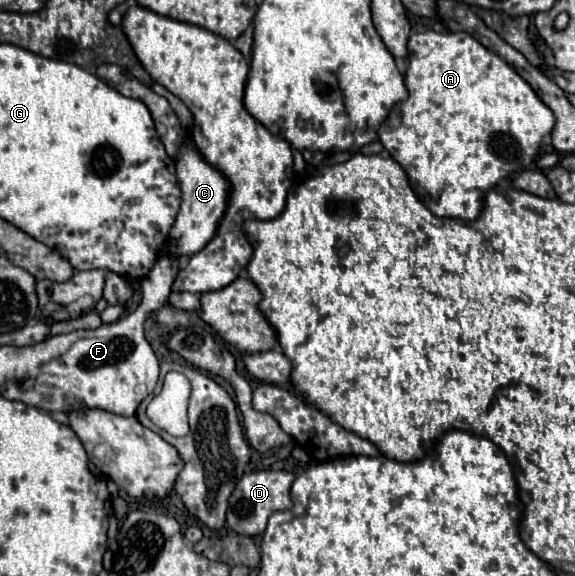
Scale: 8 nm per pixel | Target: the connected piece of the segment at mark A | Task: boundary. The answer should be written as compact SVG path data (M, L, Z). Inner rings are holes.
M415 33L409 37L407 51L409 67L405 71L405 87L409 97L399 105L403 113L401 127L393 127L393 117L387 117L379 125L377 137L389 155L401 163L417 199L421 199L433 215L473 221L481 213L483 197L493 185L535 161L541 139L551 133L555 117L509 63L469 33Z

